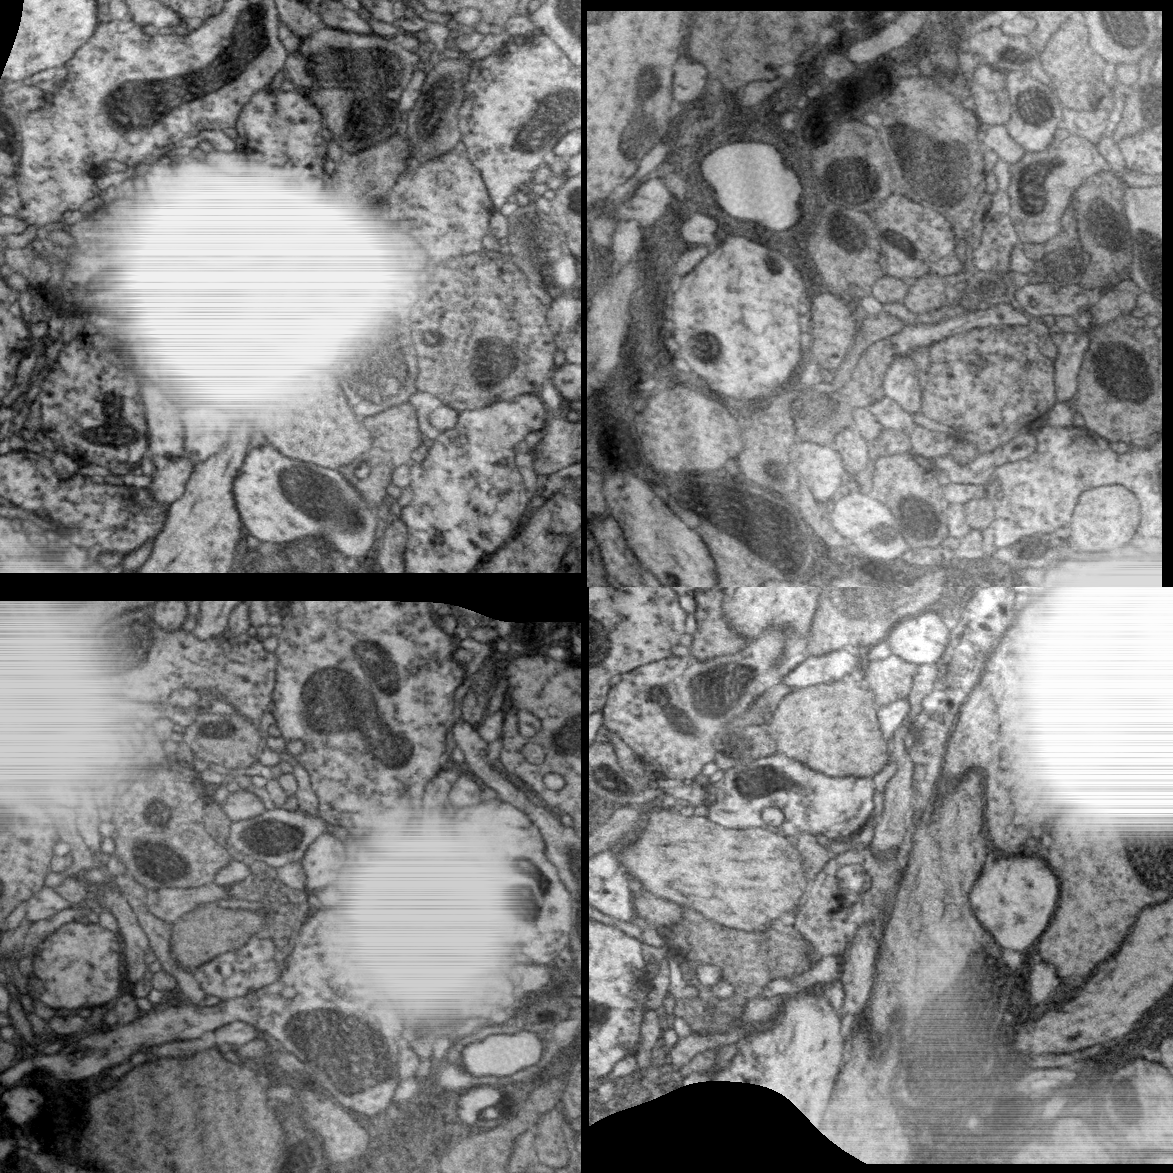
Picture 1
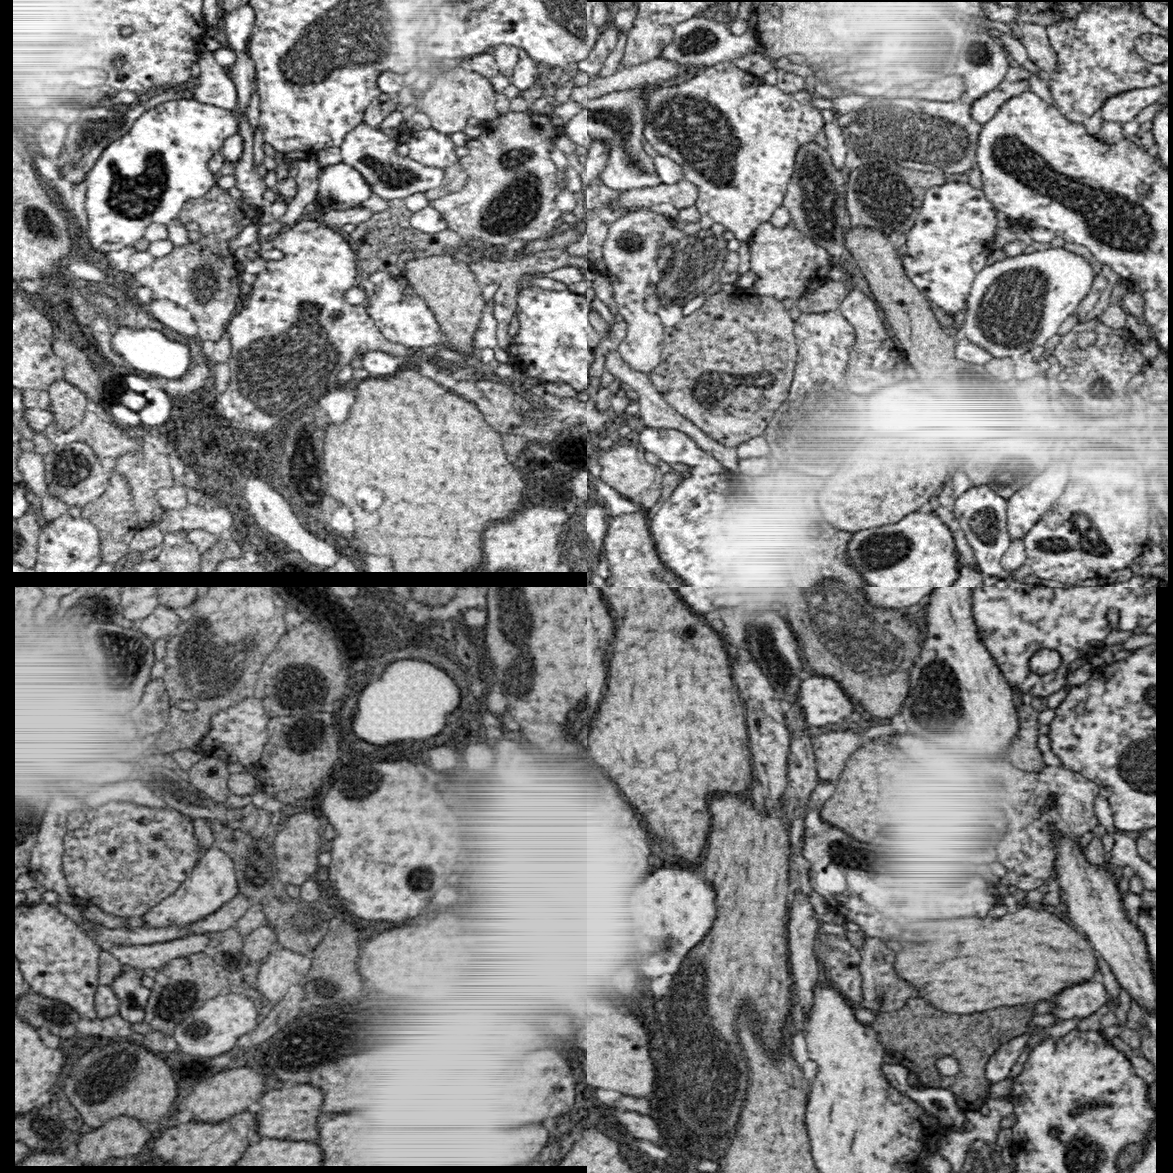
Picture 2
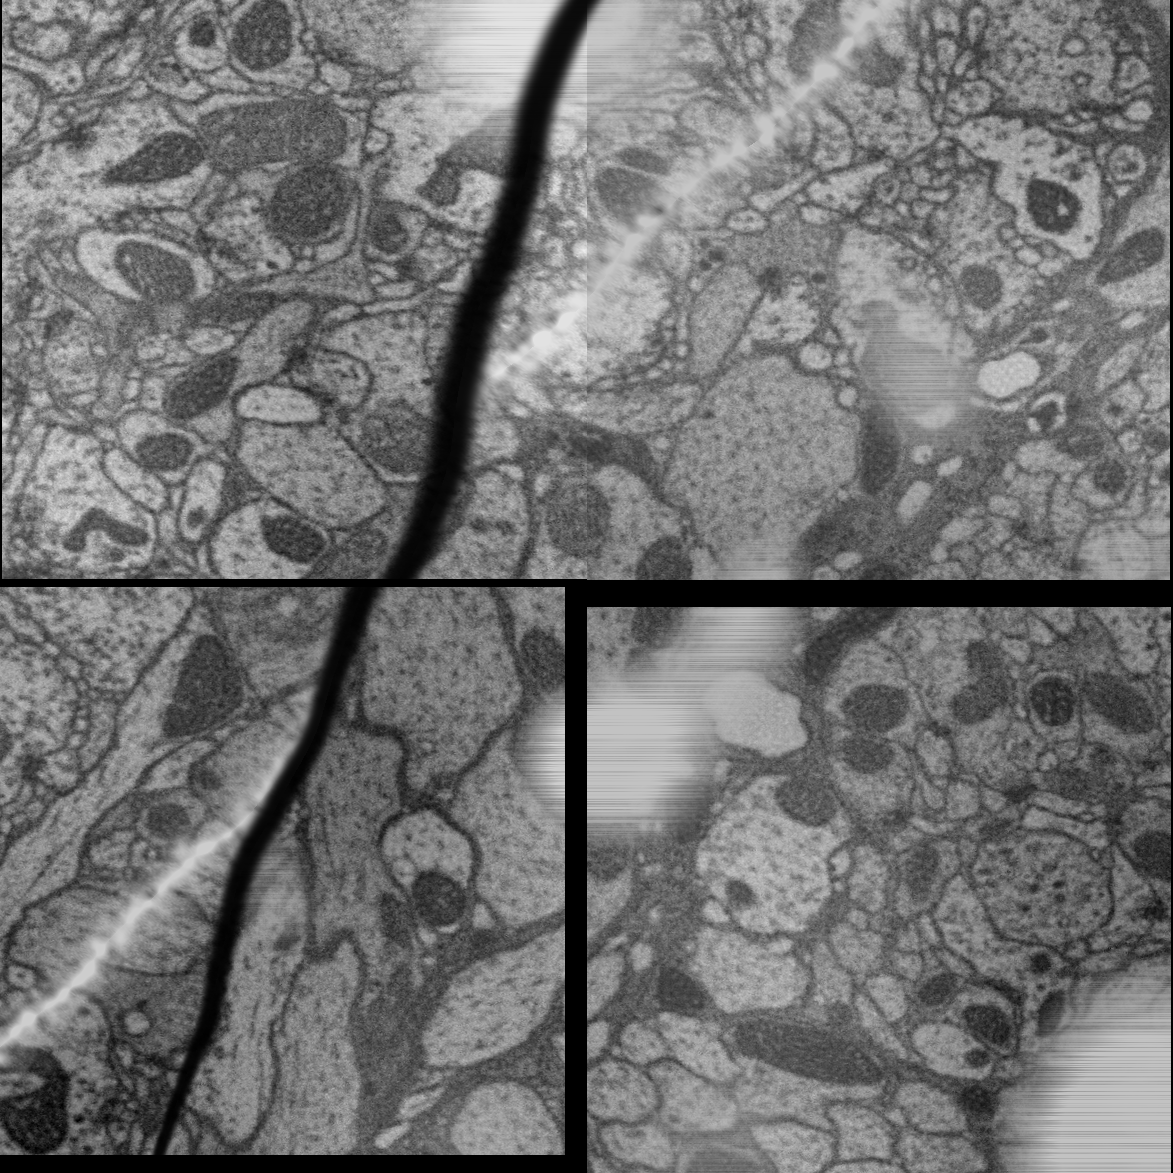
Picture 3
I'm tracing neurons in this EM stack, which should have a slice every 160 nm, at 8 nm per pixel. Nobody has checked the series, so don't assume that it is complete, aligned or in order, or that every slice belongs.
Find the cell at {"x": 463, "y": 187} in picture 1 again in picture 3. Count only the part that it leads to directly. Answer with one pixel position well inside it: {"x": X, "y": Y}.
{"x": 429, "y": 264}

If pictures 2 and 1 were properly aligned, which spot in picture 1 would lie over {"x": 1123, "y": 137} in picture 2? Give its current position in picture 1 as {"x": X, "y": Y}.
{"x": 135, "y": 25}

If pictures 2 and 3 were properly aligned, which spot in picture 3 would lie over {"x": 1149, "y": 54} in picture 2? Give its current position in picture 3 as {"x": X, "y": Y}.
{"x": 36, "y": 35}

